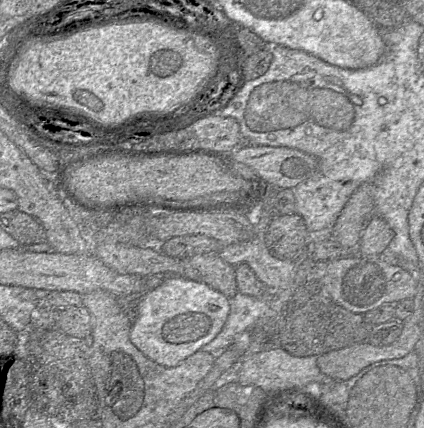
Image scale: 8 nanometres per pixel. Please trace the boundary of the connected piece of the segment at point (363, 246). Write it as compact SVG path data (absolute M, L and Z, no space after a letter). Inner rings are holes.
M373 215L362 233L358 245L358 254L378 256L386 249L394 236L387 222L378 215Z

